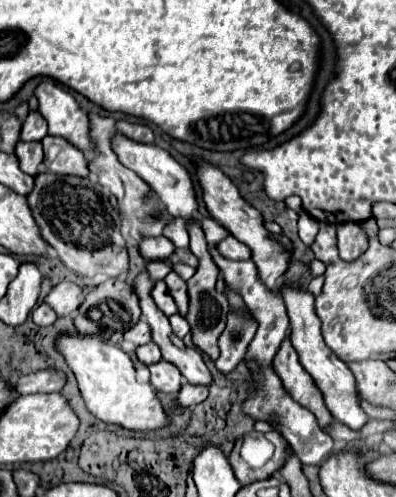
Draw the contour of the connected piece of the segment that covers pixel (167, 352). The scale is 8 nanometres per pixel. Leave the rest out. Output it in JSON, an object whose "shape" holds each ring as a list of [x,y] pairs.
{"shape":[[[143,270],[141,274],[137,274],[137,278],[135,278],[135,282],[133,282],[133,290],[135,290],[137,298],[139,298],[141,312],[143,312],[145,320],[147,320],[147,324],[151,326],[153,342],[161,348],[163,358],[169,360],[169,362],[173,362],[173,364],[181,370],[181,374],[183,374],[191,384],[209,386],[209,384],[211,384],[211,372],[209,372],[209,368],[205,366],[205,362],[203,362],[203,358],[201,358],[201,352],[199,352],[197,348],[187,348],[187,346],[183,344],[183,340],[177,338],[177,336],[171,332],[171,326],[169,326],[167,316],[155,306],[155,302],[153,302],[153,298],[151,298],[151,290],[153,290],[153,286],[155,286],[155,280],[151,280],[151,276],[147,274],[147,270]]]}

